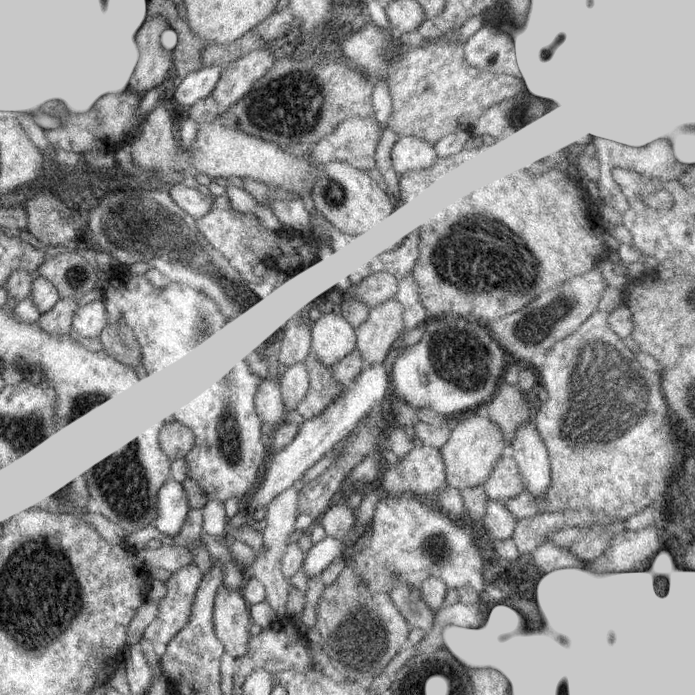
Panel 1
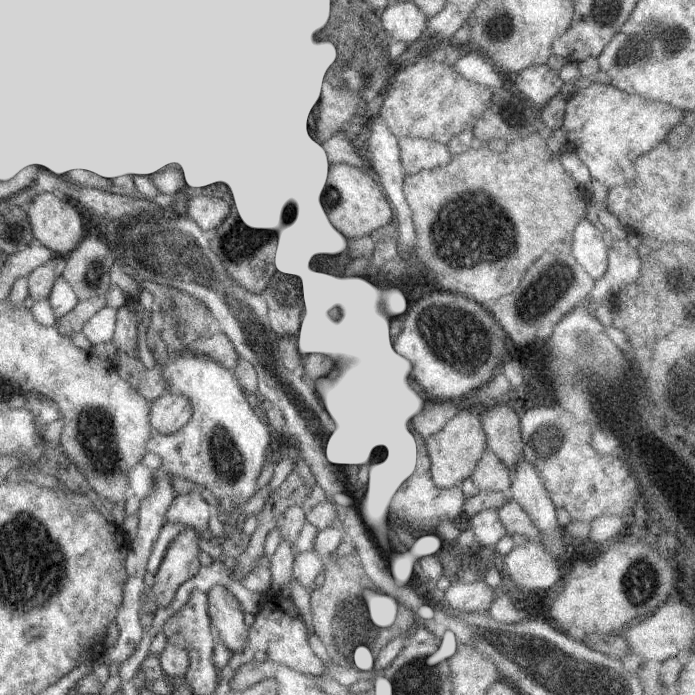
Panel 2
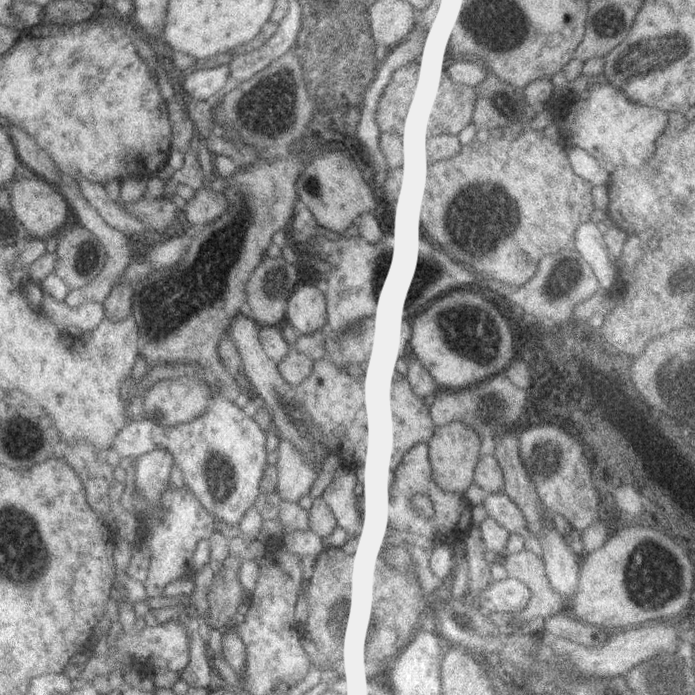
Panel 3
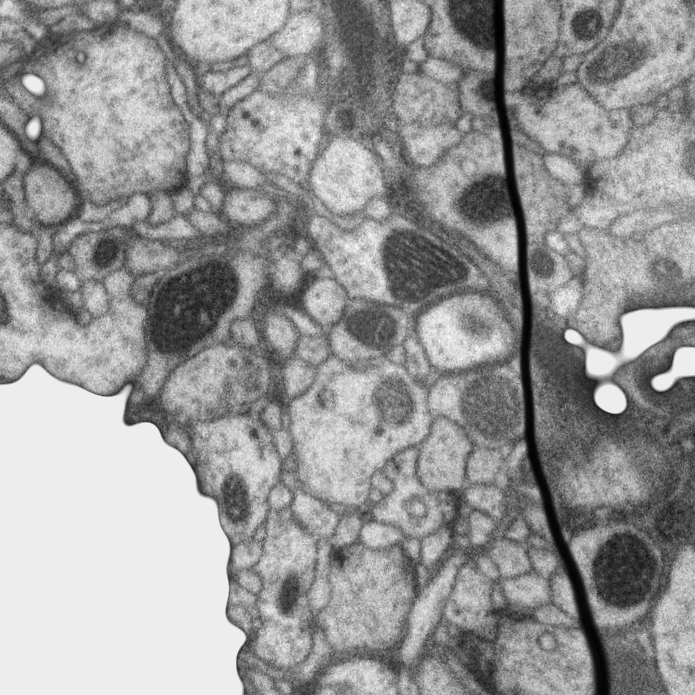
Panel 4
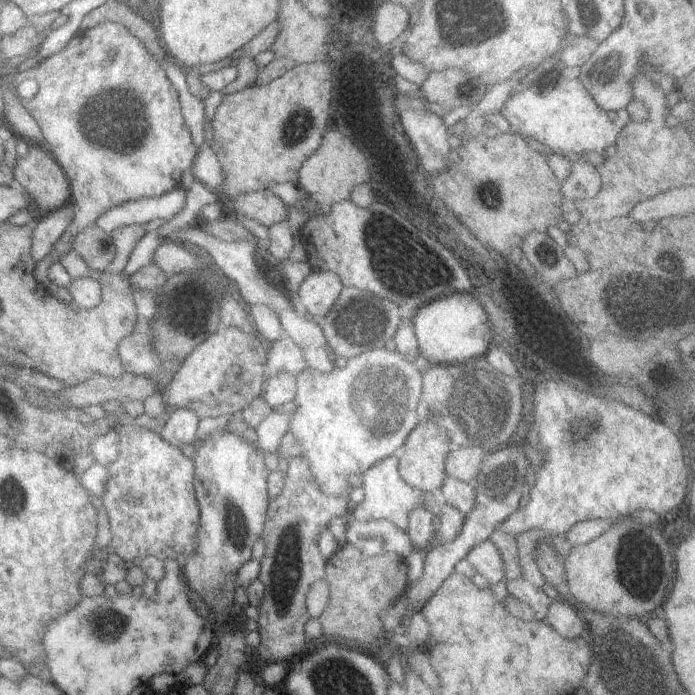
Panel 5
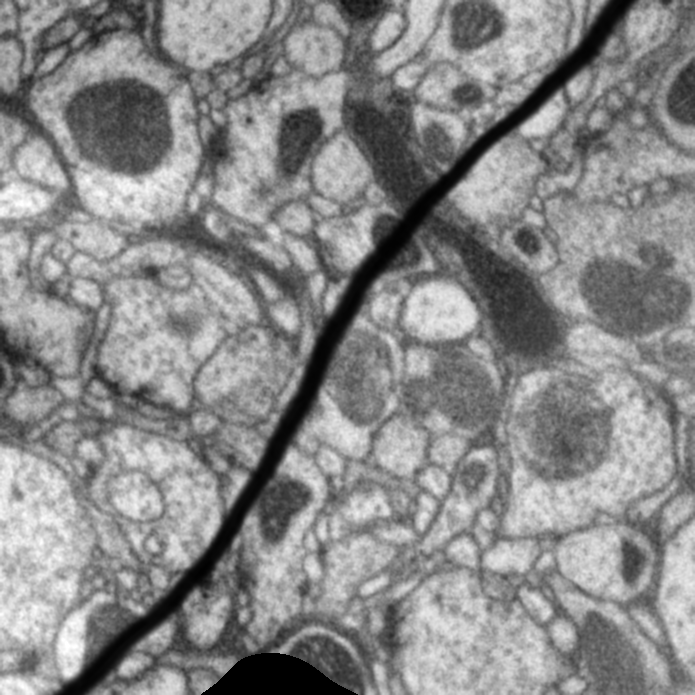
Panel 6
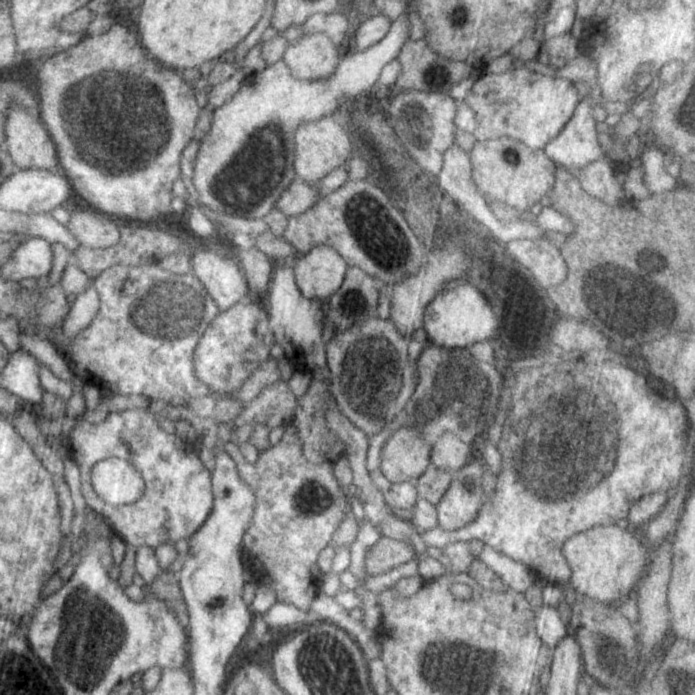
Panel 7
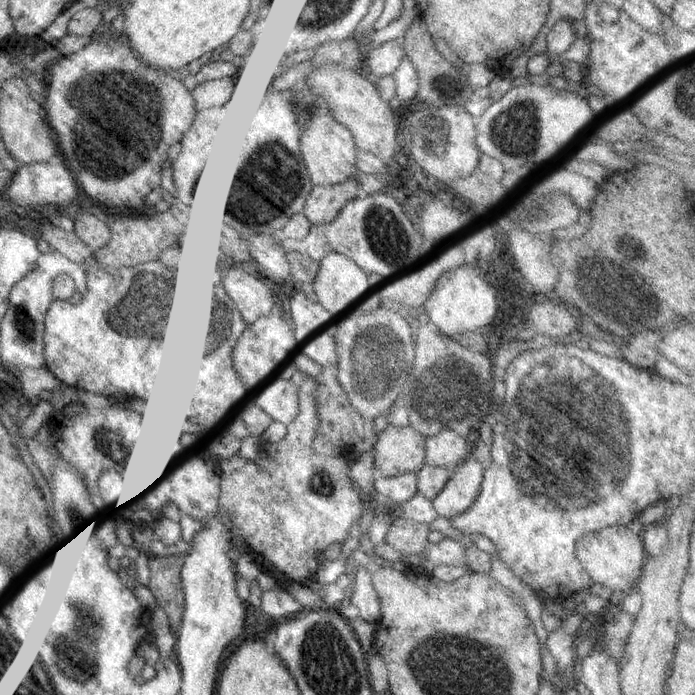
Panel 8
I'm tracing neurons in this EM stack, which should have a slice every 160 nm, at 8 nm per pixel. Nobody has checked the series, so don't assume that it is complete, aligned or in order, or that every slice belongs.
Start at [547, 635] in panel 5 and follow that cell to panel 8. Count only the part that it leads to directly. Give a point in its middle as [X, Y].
[433, 633]

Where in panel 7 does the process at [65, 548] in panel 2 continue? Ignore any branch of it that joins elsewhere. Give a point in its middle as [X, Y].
[1, 536]

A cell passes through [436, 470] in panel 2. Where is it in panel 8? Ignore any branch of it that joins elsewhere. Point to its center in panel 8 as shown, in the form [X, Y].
[401, 450]

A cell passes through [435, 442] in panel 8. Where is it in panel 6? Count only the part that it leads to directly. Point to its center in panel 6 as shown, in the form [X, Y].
[446, 450]

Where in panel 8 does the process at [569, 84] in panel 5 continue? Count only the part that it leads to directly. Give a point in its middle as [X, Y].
[534, 124]

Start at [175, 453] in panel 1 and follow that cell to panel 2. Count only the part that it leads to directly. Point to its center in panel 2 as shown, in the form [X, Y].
[169, 412]

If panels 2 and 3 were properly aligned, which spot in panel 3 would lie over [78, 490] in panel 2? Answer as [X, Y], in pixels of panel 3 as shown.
[69, 489]

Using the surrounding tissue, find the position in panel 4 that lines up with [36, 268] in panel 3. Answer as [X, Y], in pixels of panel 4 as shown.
[51, 270]

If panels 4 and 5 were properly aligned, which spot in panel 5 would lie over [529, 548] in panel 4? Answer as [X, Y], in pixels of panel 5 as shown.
[515, 550]

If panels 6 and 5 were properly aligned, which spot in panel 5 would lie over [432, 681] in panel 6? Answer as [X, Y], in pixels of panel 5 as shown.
[441, 688]

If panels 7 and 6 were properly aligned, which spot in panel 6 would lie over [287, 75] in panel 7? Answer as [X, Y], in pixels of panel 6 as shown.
[294, 80]

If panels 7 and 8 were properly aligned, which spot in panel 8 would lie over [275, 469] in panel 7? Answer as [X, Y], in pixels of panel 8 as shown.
[283, 465]

